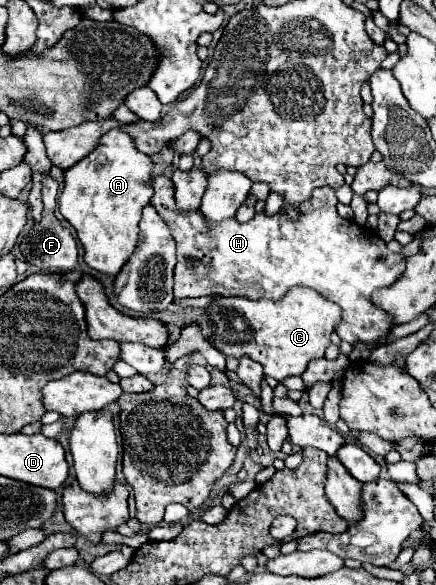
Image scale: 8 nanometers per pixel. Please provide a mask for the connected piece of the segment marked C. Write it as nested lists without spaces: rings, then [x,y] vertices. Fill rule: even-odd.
[[[292,287],[288,293],[278,299],[248,299],[248,297],[216,297],[208,305],[208,325],[212,327],[210,341],[224,357],[244,357],[248,355],[252,361],[264,367],[264,373],[274,377],[276,381],[284,381],[290,375],[302,375],[308,361],[322,359],[326,347],[330,345],[330,333],[334,325],[340,321],[340,309],[332,301],[326,301],[314,289],[308,287]]]

